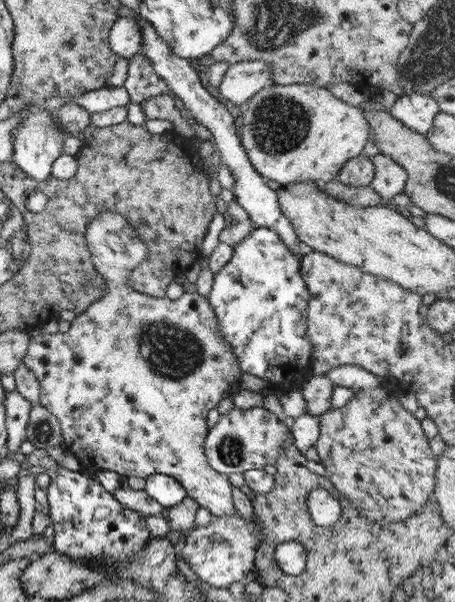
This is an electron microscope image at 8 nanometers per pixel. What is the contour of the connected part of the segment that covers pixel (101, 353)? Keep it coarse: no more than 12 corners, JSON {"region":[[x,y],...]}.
{"region":[[116,212],[85,242],[105,293],[21,363],[84,471],[172,477],[203,453],[237,361],[197,292],[138,293]]}

